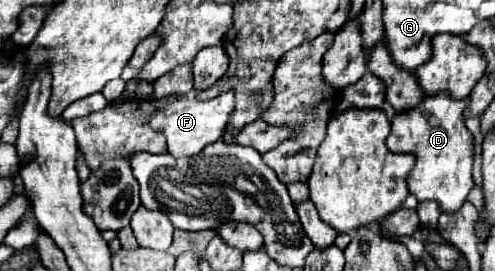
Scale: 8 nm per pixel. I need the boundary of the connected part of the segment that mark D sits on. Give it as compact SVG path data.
M443 92L435 96L424 96L416 108L394 114L392 132L386 140L392 152L412 152L416 156L416 166L408 176L410 194L414 194L420 202L440 202L442 212L456 212L474 188L474 136L466 128L462 114L469 102L468 97L456 100Z

